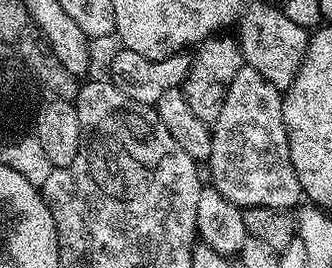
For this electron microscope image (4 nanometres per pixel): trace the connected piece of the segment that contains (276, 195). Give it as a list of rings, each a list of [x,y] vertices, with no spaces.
[[[244,66],[225,93],[225,105],[211,132],[211,179],[215,190],[238,207],[268,207],[285,211],[300,206],[304,198],[289,155],[283,96],[257,69]]]

